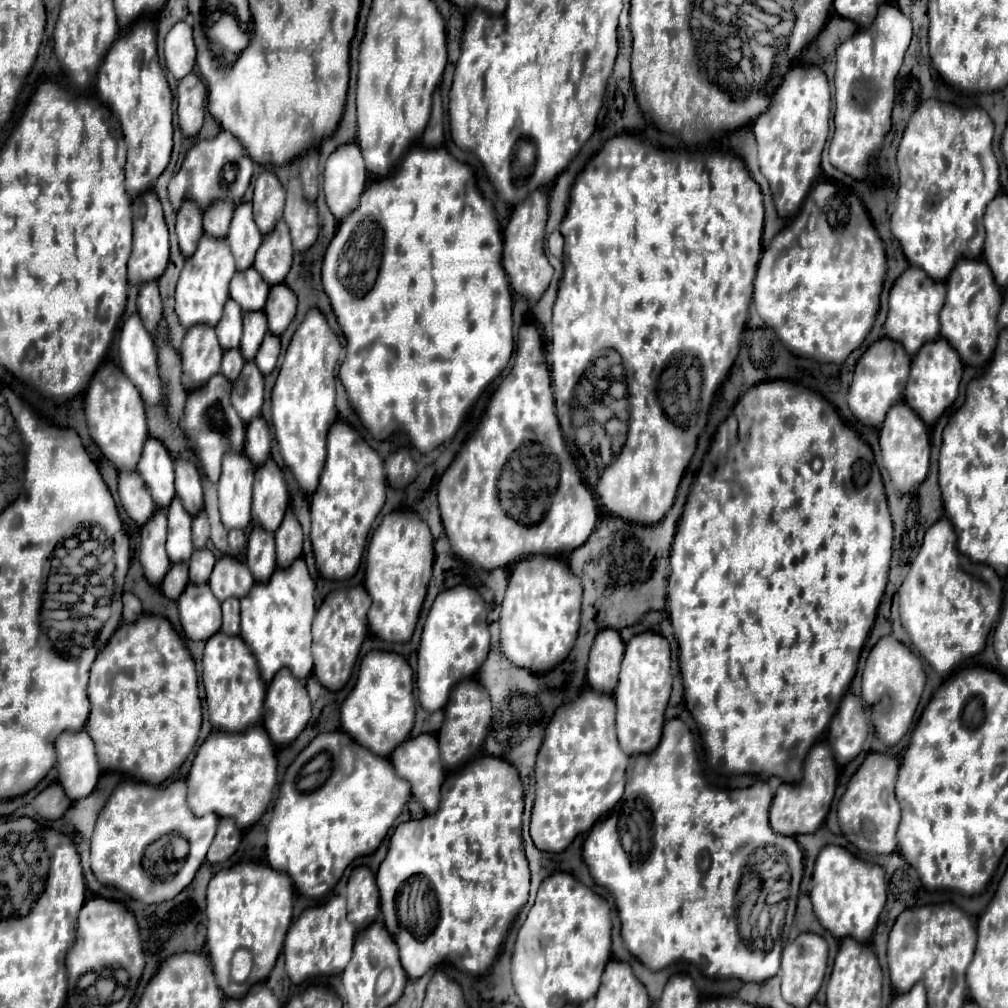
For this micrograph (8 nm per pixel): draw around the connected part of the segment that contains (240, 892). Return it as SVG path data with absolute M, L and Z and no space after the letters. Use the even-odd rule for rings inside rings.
M244 861L230 869L216 873L208 885L208 939L206 953L210 957L216 983L226 997L244 997L256 981L266 981L284 945L284 933L292 923L294 885L286 873L278 873L268 865ZM240 949L248 949L254 957L254 969L244 983L230 979L232 955Z

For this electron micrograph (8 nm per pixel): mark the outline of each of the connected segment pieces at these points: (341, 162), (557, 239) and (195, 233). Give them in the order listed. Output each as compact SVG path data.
M356 143L342 145L328 157L324 169L324 193L328 209L336 221L342 221L356 209L356 205L360 205L360 195L366 189L366 183L368 173Z
M560 231L556 233L550 233L548 235L548 251L554 255L554 257L562 257L562 247L564 247L564 237L560 235Z
M184 201L180 211L178 211L178 223L176 223L176 233L180 241L180 251L188 259L196 251L196 245L200 237L204 235L202 225L200 225L202 211L194 201Z

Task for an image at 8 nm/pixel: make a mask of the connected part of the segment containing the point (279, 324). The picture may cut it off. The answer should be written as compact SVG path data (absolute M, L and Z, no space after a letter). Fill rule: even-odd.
M274 285L270 289L264 313L268 317L270 333L282 335L296 315L296 295L286 285Z

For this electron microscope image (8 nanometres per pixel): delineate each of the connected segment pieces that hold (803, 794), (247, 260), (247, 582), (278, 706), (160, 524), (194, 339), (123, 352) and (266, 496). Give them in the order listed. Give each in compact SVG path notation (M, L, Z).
M818 743L810 749L806 761L804 761L804 779L800 785L786 785L782 783L774 795L772 807L770 807L770 827L788 837L814 833L826 819L826 813L830 809L830 803L834 799L836 789L836 761L832 757L832 751L826 743Z
M250 203L236 205L228 233L228 245L236 259L236 271L244 271L252 267L260 243L262 243L262 233L258 231L252 219L252 205Z
M222 557L214 565L208 585L218 601L226 601L228 597L236 597L236 599L244 597L244 593L248 593L248 589L252 589L254 583L256 581L252 573L242 559Z
M286 669L280 671L268 685L266 703L264 703L264 729L268 731L272 743L278 747L292 745L308 725L308 719L310 719L310 697L304 687L304 681L294 679Z
M156 509L154 517L142 527L142 533L140 533L138 561L142 565L144 577L154 587L160 585L160 581L164 579L164 573L168 573L170 569L170 559L164 549L166 531L168 531L166 509Z
M208 325L190 327L182 341L180 359L182 359L182 385L186 389L200 389L204 381L220 373L222 347L218 345L214 329Z
M138 315L124 321L118 347L124 375L136 385L140 397L144 397L144 403L158 405L162 401L162 393L156 347Z
M268 459L262 467L256 469L254 477L254 501L252 501L252 521L268 533L274 533L280 527L288 507L286 481L280 467Z

